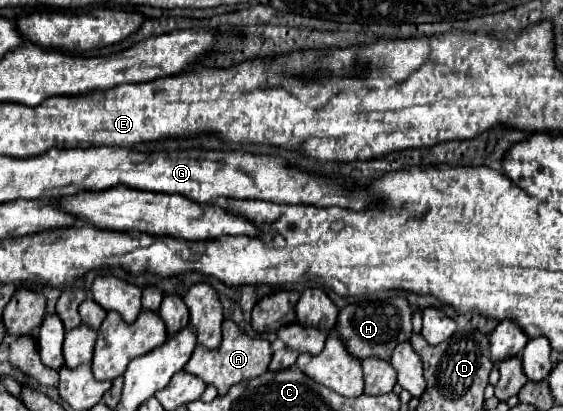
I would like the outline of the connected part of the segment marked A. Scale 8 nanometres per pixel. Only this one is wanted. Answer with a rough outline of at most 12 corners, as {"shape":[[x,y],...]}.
{"shape":[[224,320],[218,348],[198,344],[186,372],[218,394],[264,374],[272,348]]}

